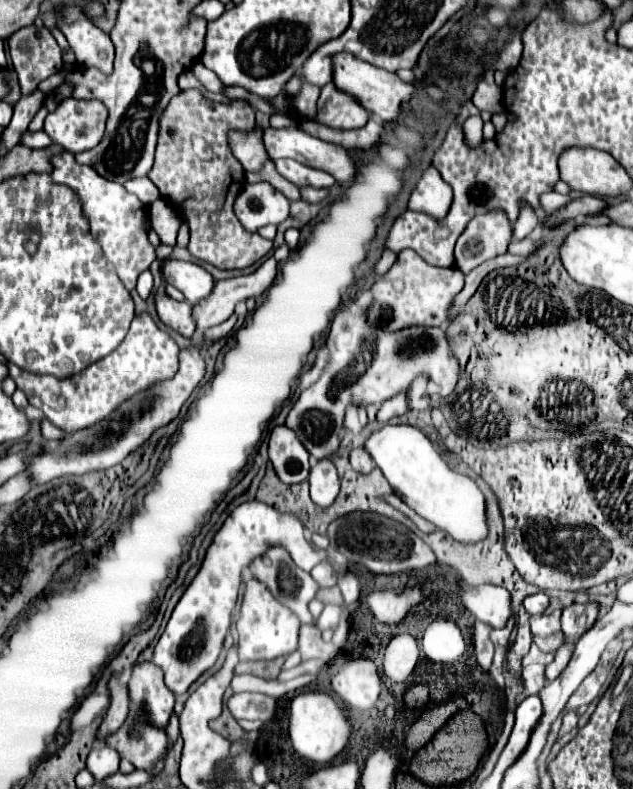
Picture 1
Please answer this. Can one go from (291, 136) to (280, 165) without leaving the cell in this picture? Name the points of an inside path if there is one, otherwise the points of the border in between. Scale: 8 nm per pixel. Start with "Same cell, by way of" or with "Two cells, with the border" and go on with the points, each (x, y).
Two cells, with the border (273, 161), (278, 159), (296, 160), (301, 164), (305, 164), (305, 166), (328, 172), (335, 178), (336, 182)

